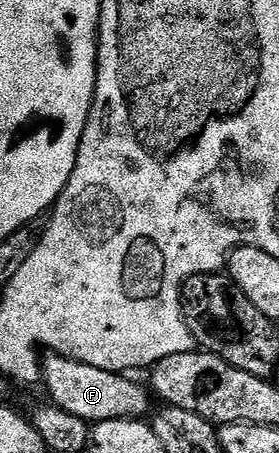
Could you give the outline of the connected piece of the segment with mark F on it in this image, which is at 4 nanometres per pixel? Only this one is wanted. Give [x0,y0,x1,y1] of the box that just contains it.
[42,354,152,425]

